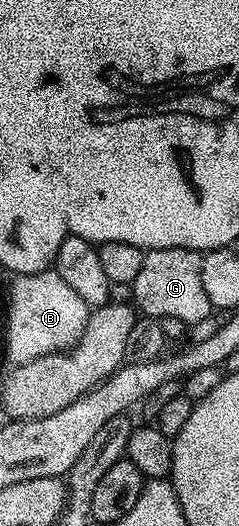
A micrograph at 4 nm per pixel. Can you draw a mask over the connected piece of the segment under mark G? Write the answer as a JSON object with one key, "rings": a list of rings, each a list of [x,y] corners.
{"rings":[[[156,247],[147,250],[144,265],[140,265],[140,274],[132,285],[133,306],[143,316],[157,320],[173,316],[189,325],[208,317],[212,308],[200,278],[201,264],[202,255],[187,247]]]}

